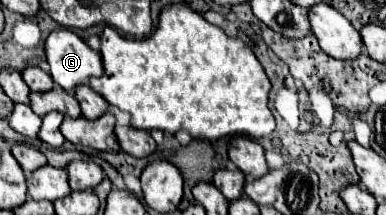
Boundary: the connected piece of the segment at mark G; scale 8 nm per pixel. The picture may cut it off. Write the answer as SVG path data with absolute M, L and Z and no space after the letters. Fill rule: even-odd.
M52 31L44 41L46 61L50 65L50 77L66 91L74 91L76 85L86 83L90 77L102 75L102 57L90 49L74 31Z

